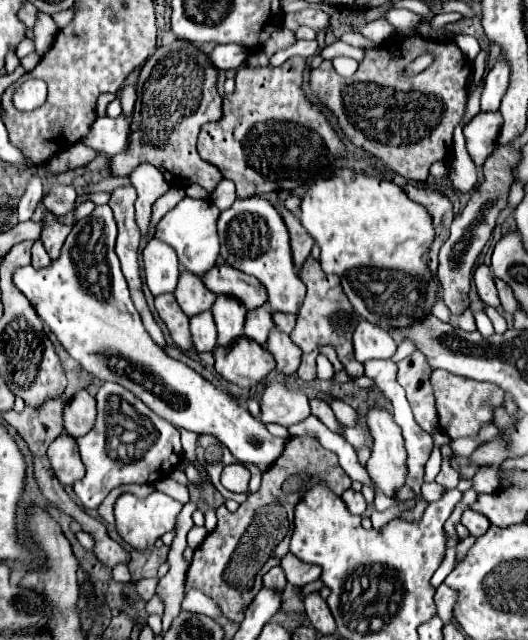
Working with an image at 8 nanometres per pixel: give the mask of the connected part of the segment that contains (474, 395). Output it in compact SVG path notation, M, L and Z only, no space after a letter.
M434 369L434 373L430 375L430 383L432 383L434 395L444 395L436 401L436 409L438 409L438 417L440 417L440 427L446 431L446 435L450 439L476 437L484 423L492 423L494 411L492 411L492 403L488 401L486 395L498 395L498 405L504 403L504 393L502 393L502 389L498 389L498 385L460 377L450 371L444 371L444 369Z

